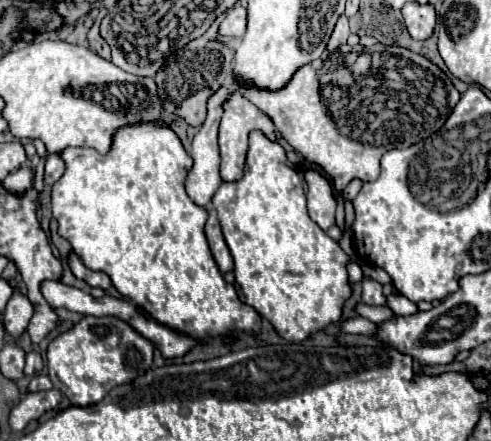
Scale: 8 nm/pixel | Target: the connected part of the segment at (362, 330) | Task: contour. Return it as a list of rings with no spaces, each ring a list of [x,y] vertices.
[[[363,317],[348,318],[340,322],[342,333],[374,336],[377,325]]]

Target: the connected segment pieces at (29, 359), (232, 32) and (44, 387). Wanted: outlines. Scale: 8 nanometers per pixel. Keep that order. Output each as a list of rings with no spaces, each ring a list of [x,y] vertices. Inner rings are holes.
[[[28,353],[28,355],[26,355],[26,367],[24,367],[24,373],[26,373],[28,377],[38,375],[38,373],[42,371],[42,367],[44,367],[44,361],[42,361],[40,353]]]
[[[236,5],[224,15],[220,23],[220,35],[240,39],[244,33],[246,33],[246,9],[242,5]]]
[[[38,375],[38,377],[34,377],[30,381],[30,387],[28,389],[30,391],[48,391],[48,389],[52,389],[52,381],[50,381],[48,375]]]

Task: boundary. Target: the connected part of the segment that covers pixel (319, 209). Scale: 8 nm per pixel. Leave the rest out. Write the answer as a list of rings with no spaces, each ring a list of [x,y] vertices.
[[[318,171],[304,173],[308,183],[308,215],[320,227],[328,229],[336,223],[336,195],[332,183]]]

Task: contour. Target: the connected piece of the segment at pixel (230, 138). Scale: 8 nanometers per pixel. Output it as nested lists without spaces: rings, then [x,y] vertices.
[[[234,93],[226,103],[224,103],[224,117],[220,123],[220,135],[218,135],[218,143],[220,143],[220,155],[222,155],[222,165],[220,165],[220,177],[222,181],[240,181],[244,175],[244,163],[246,163],[246,153],[248,153],[248,135],[250,131],[262,131],[264,137],[268,137],[270,141],[276,139],[276,127],[270,121],[270,117],[266,113],[262,113],[254,103],[250,103],[246,97]]]

